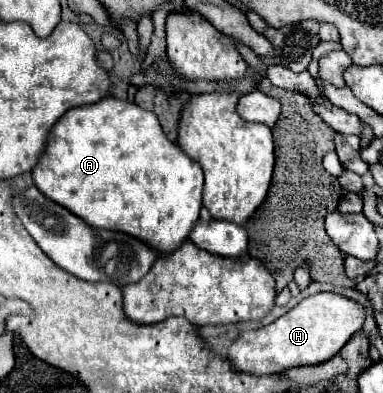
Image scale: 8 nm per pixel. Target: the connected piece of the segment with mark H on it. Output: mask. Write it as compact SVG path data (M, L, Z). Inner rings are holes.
M315 293L299 301L283 317L255 331L245 331L229 347L229 361L237 371L251 375L275 375L291 367L317 365L341 351L341 347L361 329L365 309L353 299L337 293Z

